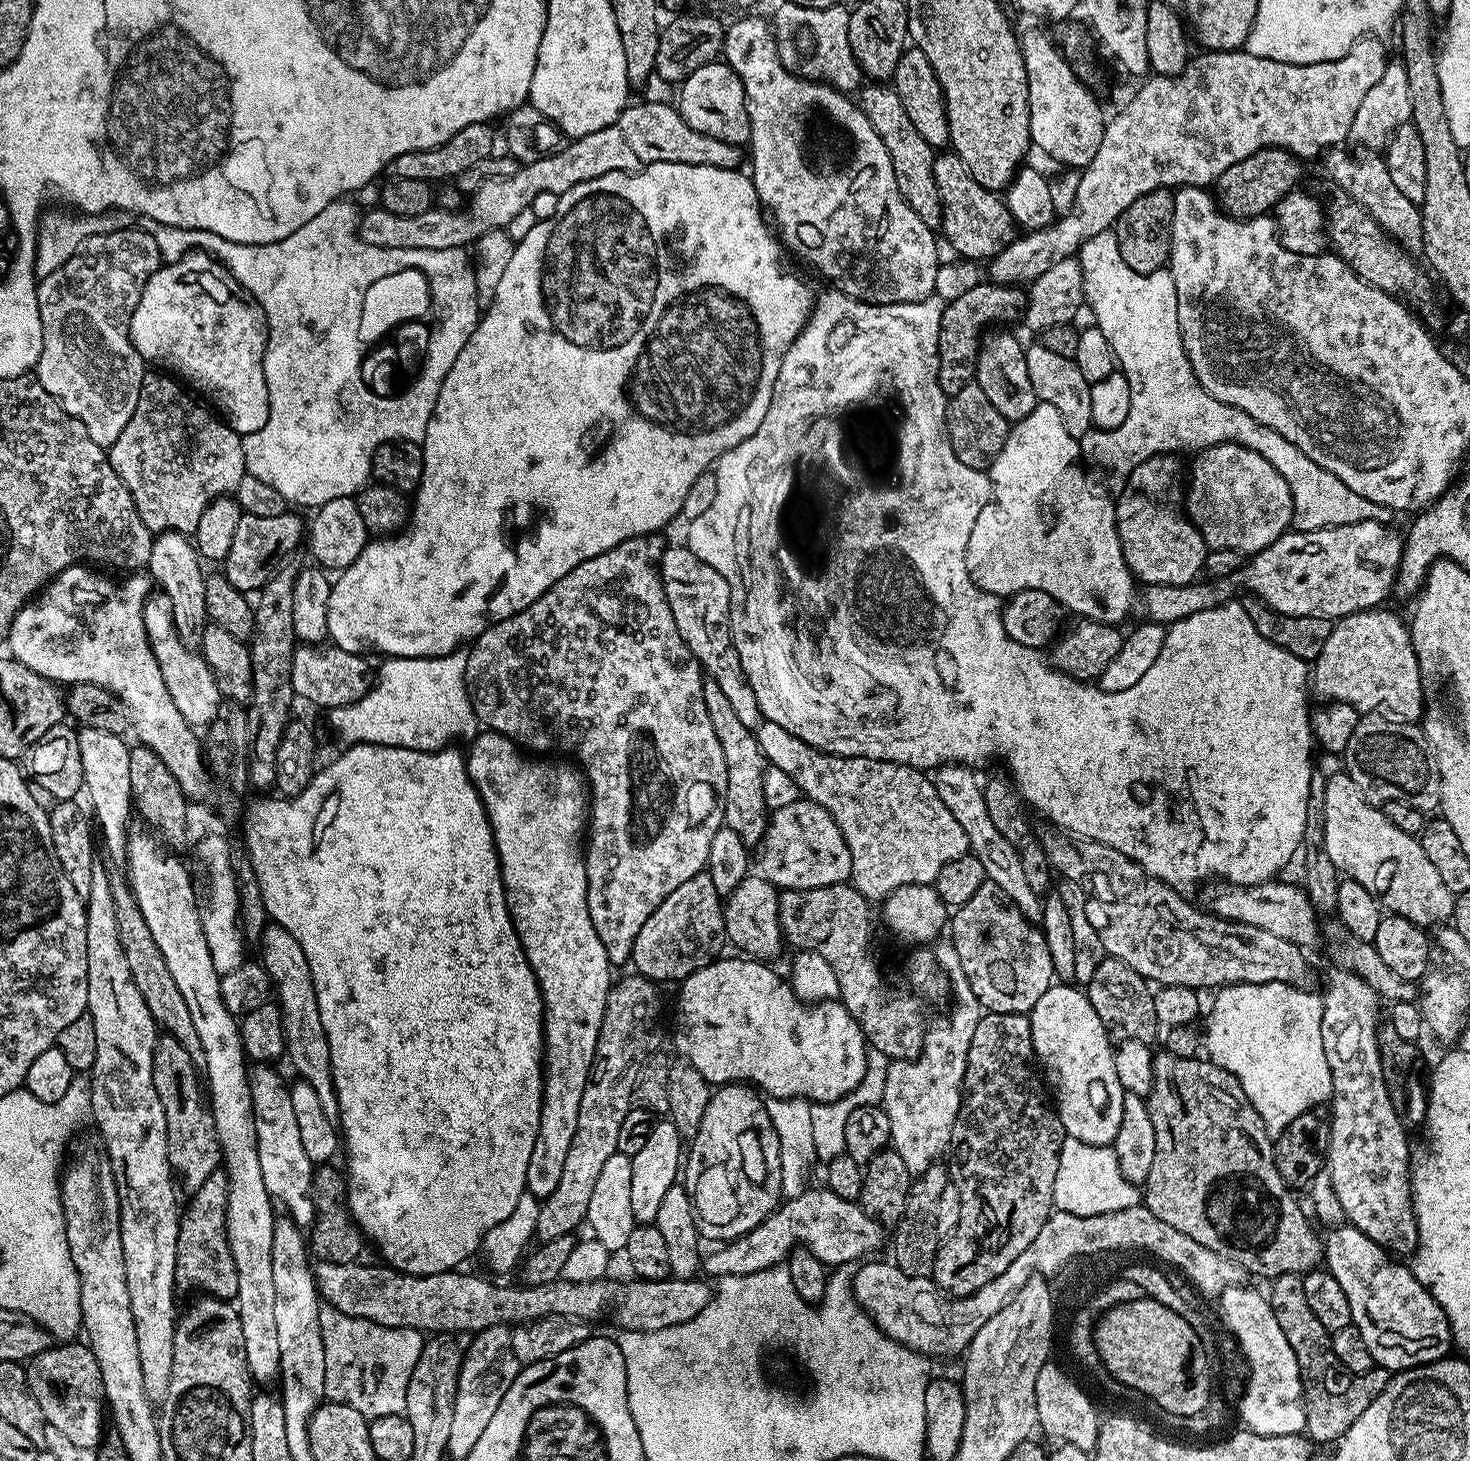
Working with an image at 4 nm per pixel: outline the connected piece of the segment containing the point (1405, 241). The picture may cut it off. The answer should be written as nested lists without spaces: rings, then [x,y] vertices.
[[[1337,146],[1323,157],[1324,164],[1328,167],[1328,176],[1334,182],[1333,185],[1336,188],[1344,188],[1358,205],[1367,209],[1374,220],[1382,226],[1384,233],[1398,241],[1406,251],[1413,254],[1423,253],[1419,205],[1410,202],[1406,194],[1399,191],[1390,177],[1387,161],[1372,150],[1357,151],[1357,156],[1343,152],[1344,150],[1343,147]]]

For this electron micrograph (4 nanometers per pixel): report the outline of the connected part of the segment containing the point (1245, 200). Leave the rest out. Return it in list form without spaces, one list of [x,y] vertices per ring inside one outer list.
[[[1261,148],[1242,162],[1224,170],[1214,185],[1217,207],[1237,220],[1267,215],[1290,191],[1293,191],[1301,174],[1299,157],[1284,148]]]

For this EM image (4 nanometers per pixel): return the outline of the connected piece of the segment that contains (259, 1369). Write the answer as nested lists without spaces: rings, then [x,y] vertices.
[[[140,822],[131,823],[127,836],[126,876],[135,900],[138,902],[142,918],[146,919],[151,938],[158,946],[159,952],[173,975],[174,982],[189,1007],[190,1018],[193,1019],[194,1030],[201,1039],[202,1052],[206,1057],[203,1064],[206,1092],[214,1118],[214,1126],[220,1143],[222,1171],[228,1176],[228,1201],[226,1202],[226,1234],[230,1242],[230,1252],[234,1254],[234,1266],[238,1266],[238,1294],[235,1298],[238,1318],[242,1322],[242,1339],[246,1341],[246,1362],[248,1372],[253,1381],[260,1384],[276,1384],[280,1378],[282,1349],[278,1343],[278,1321],[274,1315],[274,1226],[277,1213],[272,1213],[274,1201],[266,1190],[266,1182],[262,1182],[262,1166],[258,1163],[258,1146],[256,1145],[256,1117],[252,1114],[252,1089],[248,1060],[242,1050],[239,1034],[239,1023],[232,1012],[226,1010],[222,1002],[220,977],[214,968],[208,942],[203,931],[200,906],[196,904],[196,894],[192,880],[185,866],[169,854],[159,839]]]

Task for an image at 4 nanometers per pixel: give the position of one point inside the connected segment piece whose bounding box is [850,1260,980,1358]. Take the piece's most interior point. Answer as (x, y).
(910, 1310)

